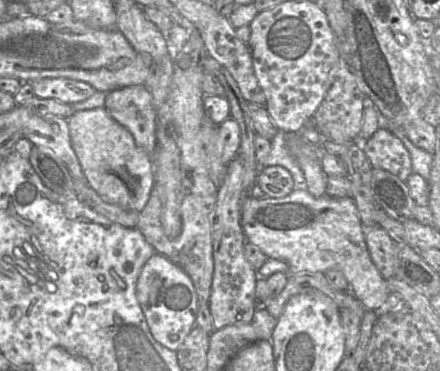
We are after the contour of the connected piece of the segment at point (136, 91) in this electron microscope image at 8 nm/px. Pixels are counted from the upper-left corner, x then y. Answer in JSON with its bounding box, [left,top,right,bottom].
[103,85,157,155]

